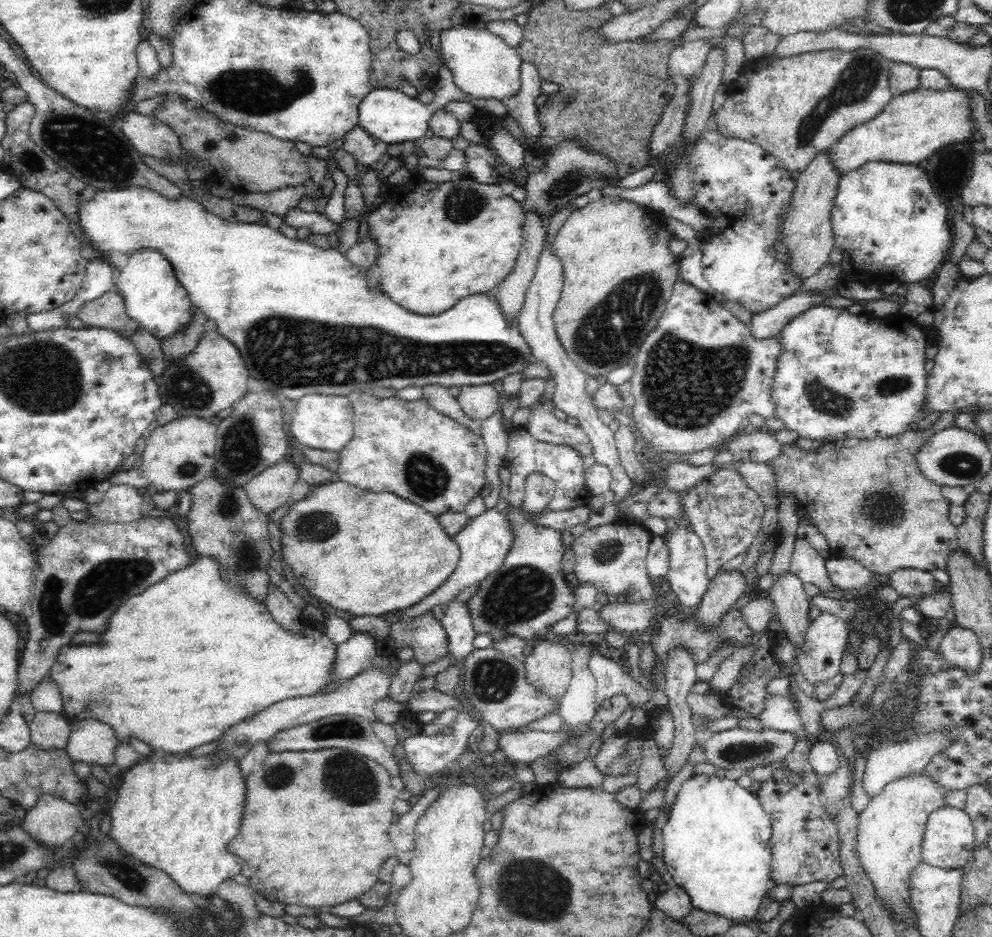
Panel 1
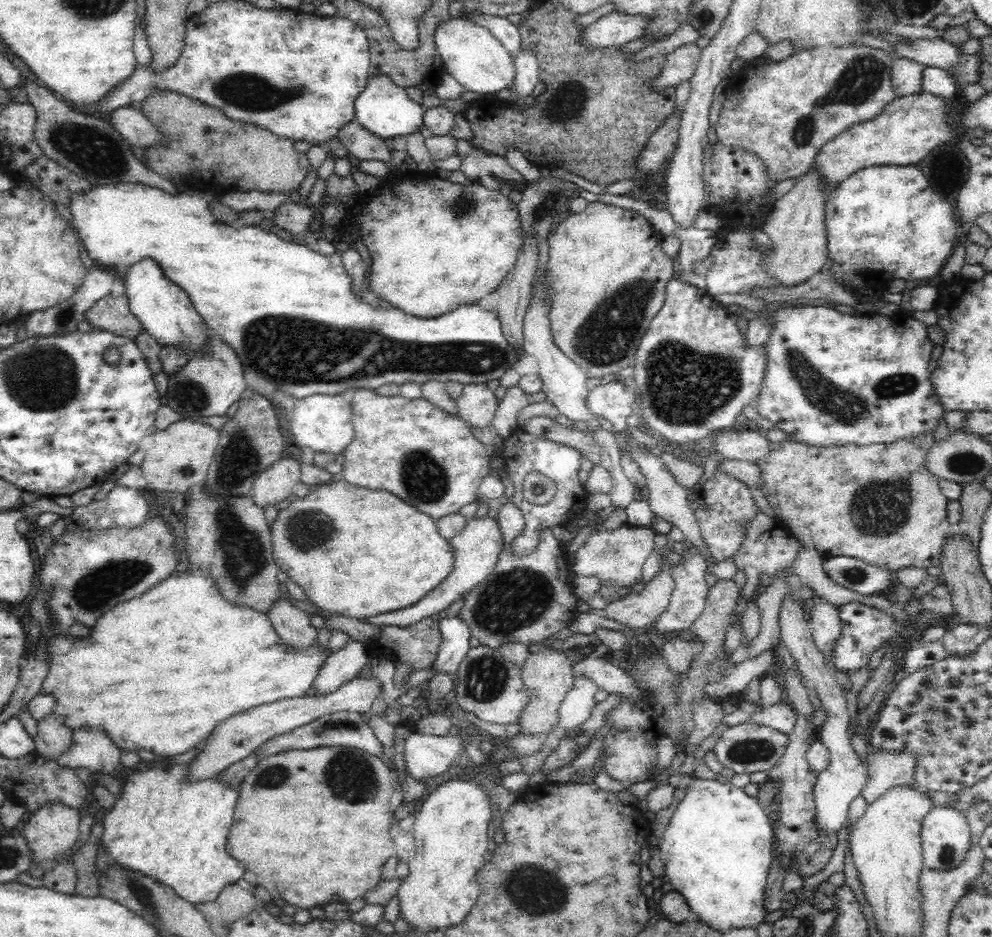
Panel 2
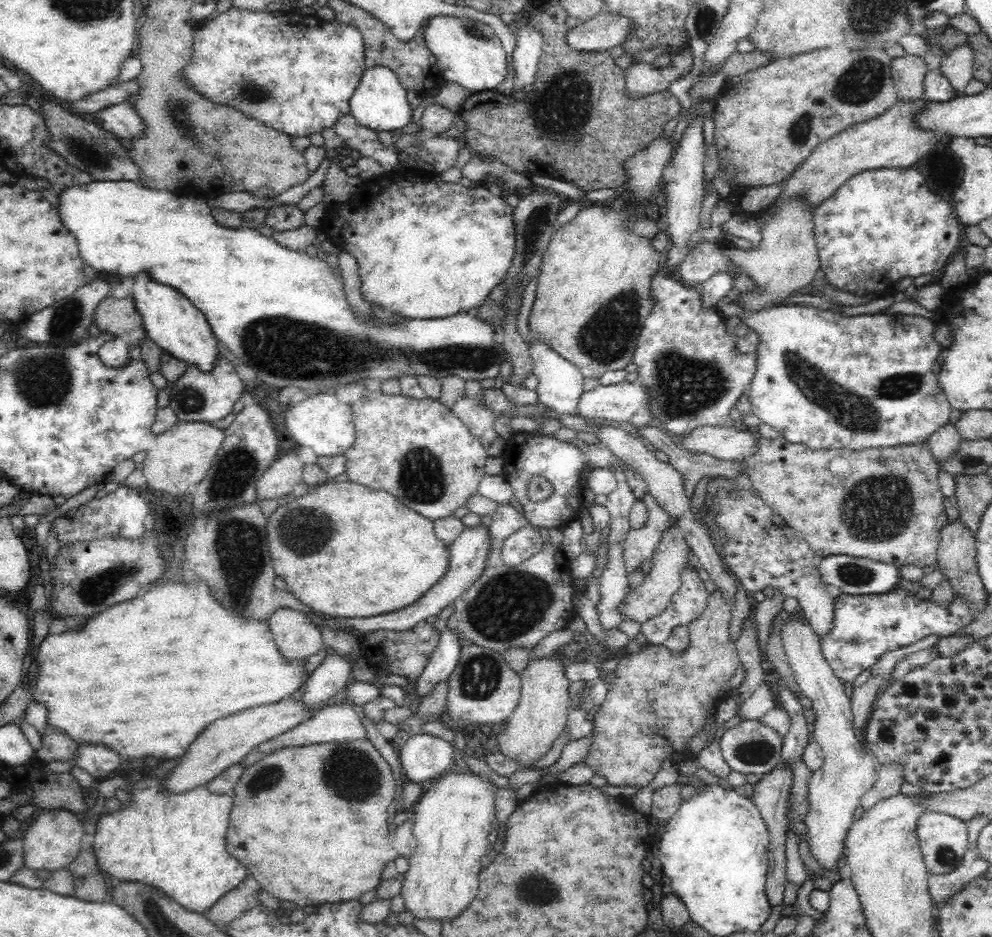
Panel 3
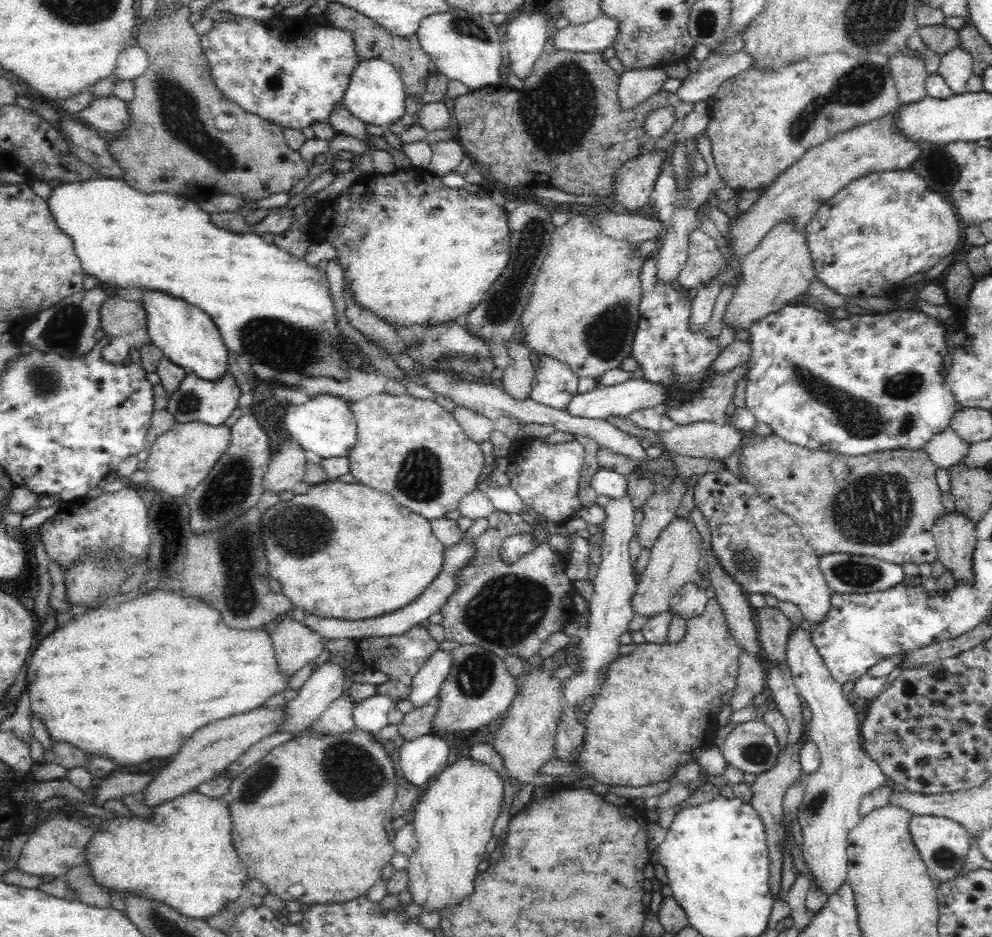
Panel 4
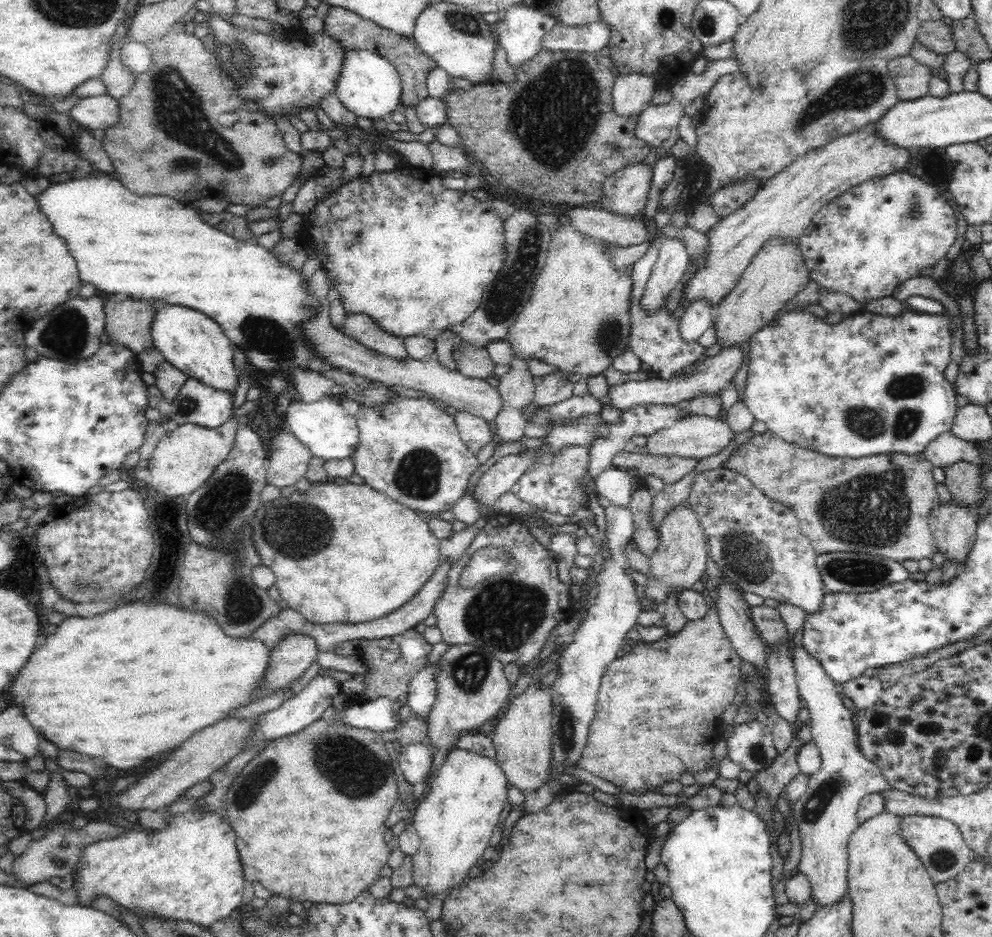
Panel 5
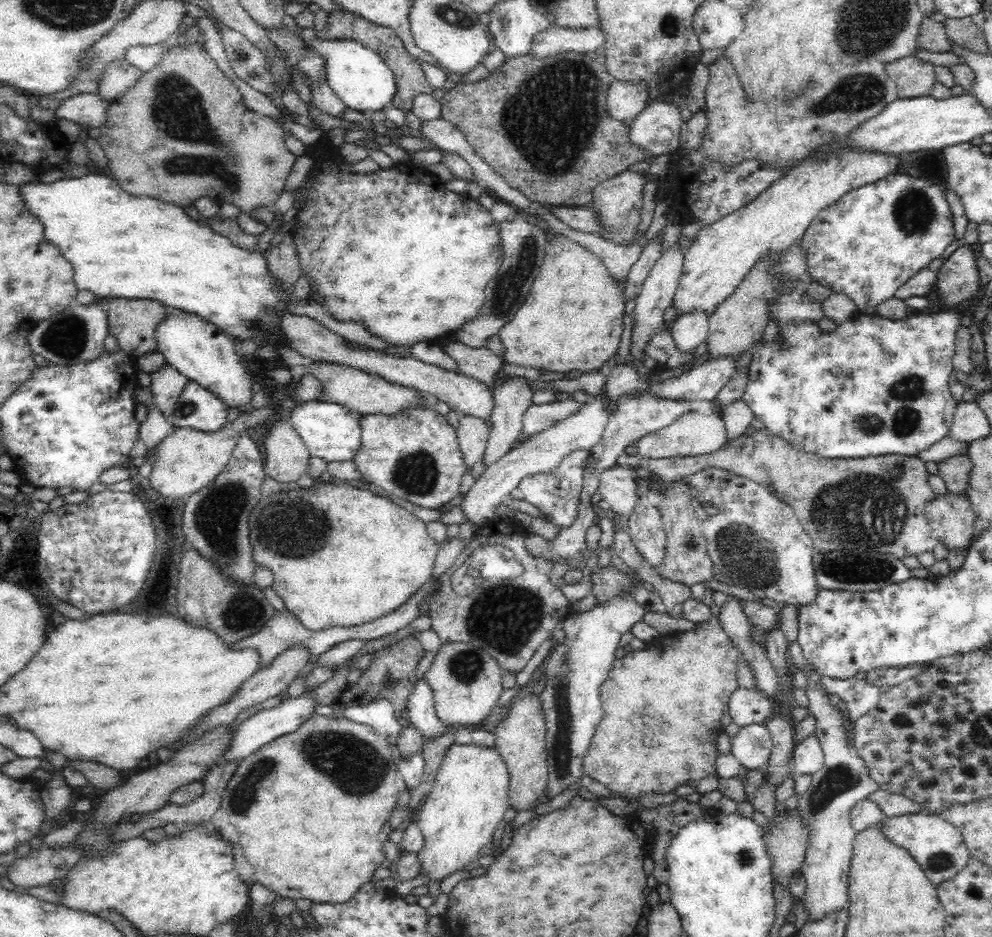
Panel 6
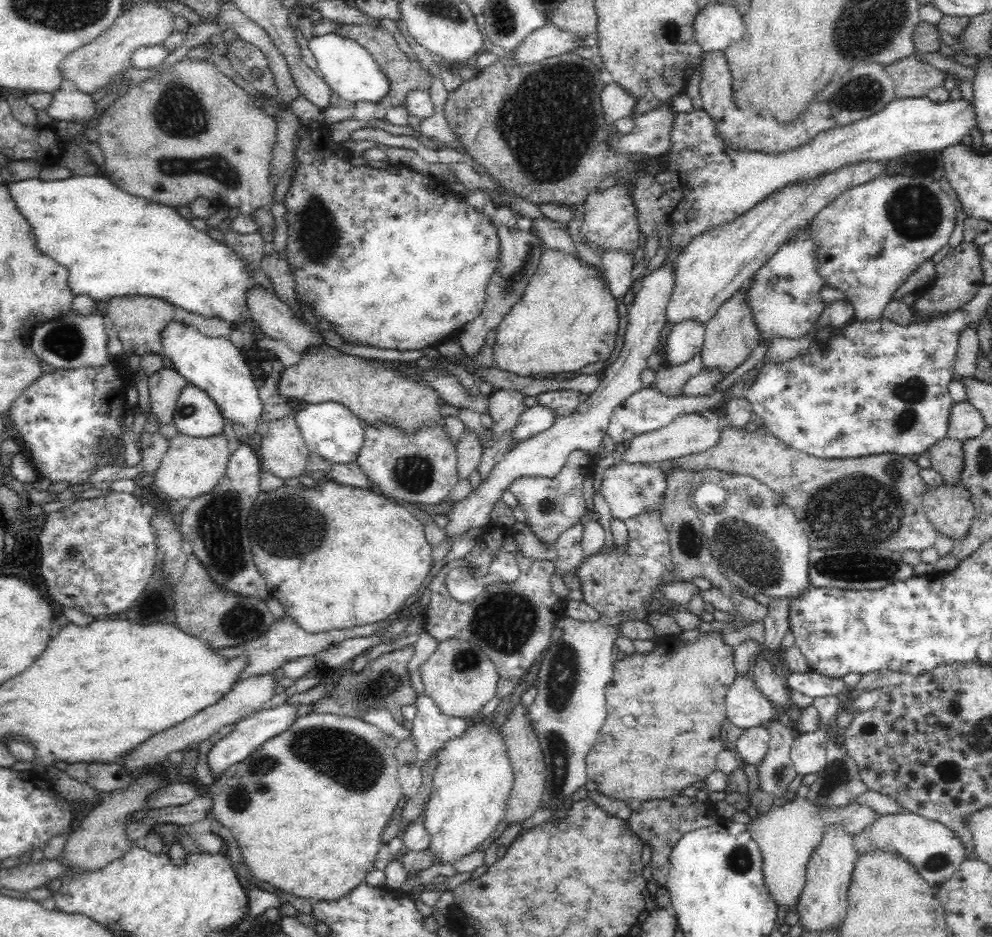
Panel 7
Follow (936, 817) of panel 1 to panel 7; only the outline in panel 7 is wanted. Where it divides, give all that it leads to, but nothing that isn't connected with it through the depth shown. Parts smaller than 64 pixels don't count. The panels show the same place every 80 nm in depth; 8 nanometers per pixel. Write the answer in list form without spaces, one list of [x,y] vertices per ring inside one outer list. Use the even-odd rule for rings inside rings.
[[[906,811],[892,815],[880,815],[870,826],[855,834],[854,841],[858,854],[870,849],[878,849],[884,853],[895,853],[904,857],[916,870],[916,873],[919,873],[928,886],[935,889],[936,892],[942,884],[946,884],[950,880],[963,860],[968,857],[964,852],[963,841],[947,825]]]

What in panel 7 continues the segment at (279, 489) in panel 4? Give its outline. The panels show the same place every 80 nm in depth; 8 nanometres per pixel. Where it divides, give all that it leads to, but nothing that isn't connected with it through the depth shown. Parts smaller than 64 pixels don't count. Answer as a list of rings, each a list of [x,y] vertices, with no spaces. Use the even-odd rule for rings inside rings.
[[[294,416],[283,417],[270,421],[268,432],[261,440],[260,460],[261,472],[272,472],[278,478],[294,478],[302,475],[302,470],[307,468],[307,458],[310,454],[303,434],[297,427]]]

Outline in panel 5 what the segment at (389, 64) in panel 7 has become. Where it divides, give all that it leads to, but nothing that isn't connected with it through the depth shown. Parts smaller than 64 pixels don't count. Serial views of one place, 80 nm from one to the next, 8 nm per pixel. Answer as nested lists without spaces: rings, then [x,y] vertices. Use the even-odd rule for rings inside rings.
[[[330,7],[323,19],[322,33],[335,38],[343,44],[343,48],[361,48],[388,58],[400,75],[402,92],[400,94],[400,107],[414,107],[426,96],[429,96],[427,76],[437,66],[436,61],[414,43],[414,39],[406,39],[390,29],[382,28],[371,20],[366,20],[355,12],[345,8]]]

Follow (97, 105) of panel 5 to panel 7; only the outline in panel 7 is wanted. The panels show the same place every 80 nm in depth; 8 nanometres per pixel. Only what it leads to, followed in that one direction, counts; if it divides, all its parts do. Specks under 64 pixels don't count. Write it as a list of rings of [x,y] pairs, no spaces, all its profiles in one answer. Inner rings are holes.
[[[58,89],[52,93],[52,99],[45,106],[46,113],[53,120],[90,120],[94,117],[94,96],[84,94],[78,89],[74,92],[66,92]]]

